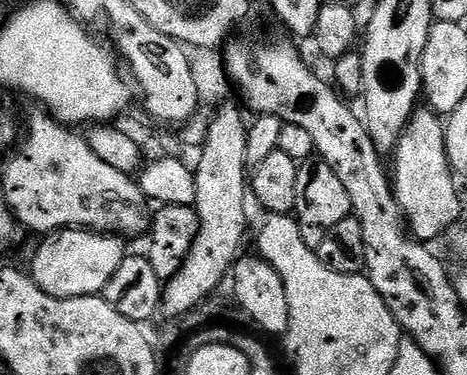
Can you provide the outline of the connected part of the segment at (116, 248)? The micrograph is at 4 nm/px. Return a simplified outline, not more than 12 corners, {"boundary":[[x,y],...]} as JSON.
{"boundary":[[93,229],[42,238],[29,275],[50,297],[94,297],[124,238]]}

